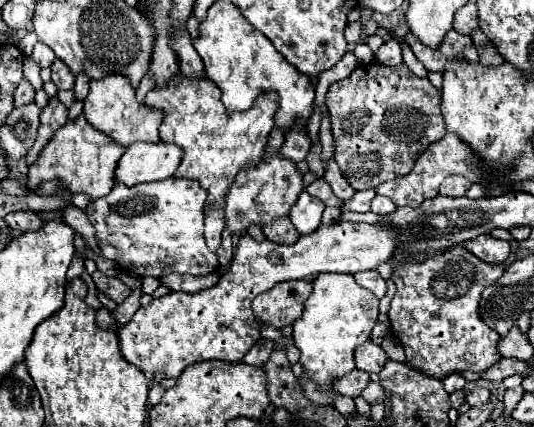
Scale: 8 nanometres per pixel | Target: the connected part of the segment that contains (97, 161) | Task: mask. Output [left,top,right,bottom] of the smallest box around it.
[27,117,125,199]

